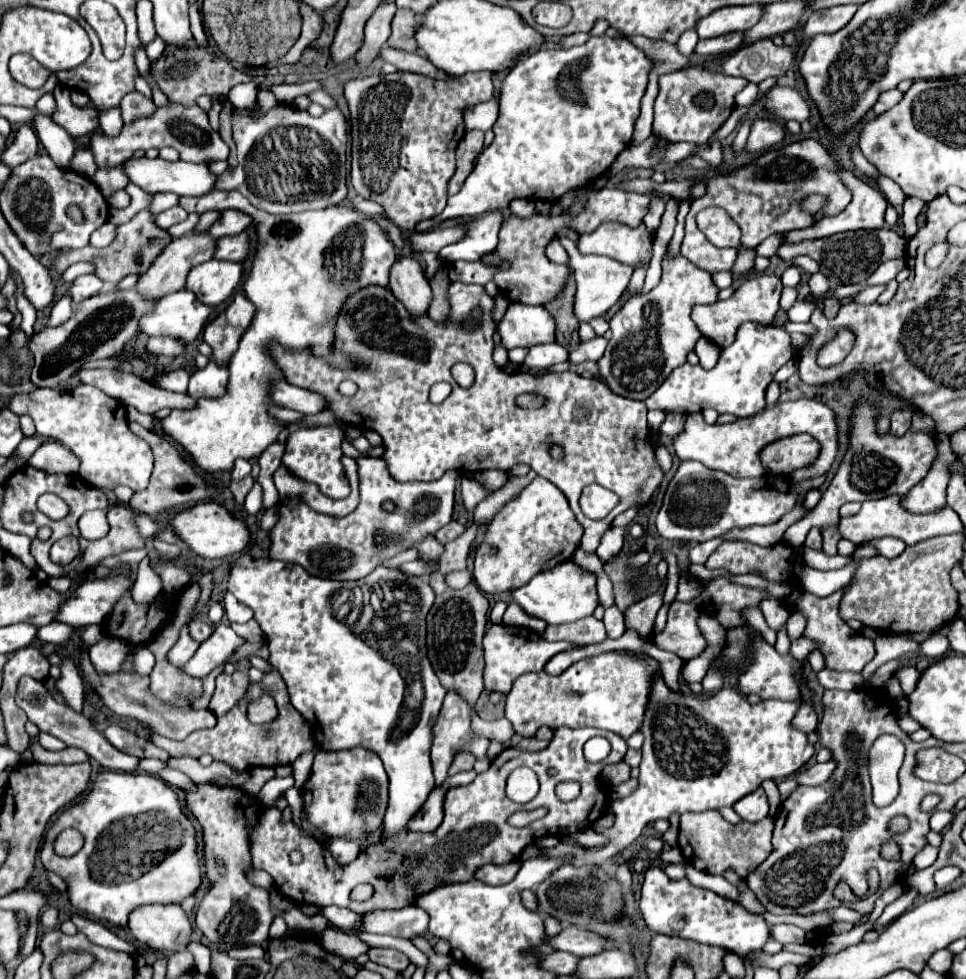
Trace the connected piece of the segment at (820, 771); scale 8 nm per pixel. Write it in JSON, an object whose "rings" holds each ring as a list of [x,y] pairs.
{"rings":[[[827,761],[827,763],[815,763],[813,767],[809,769],[803,769],[801,773],[795,775],[795,781],[799,785],[809,785],[809,787],[815,787],[815,785],[821,785],[829,779],[829,775],[833,773],[835,769],[835,763],[833,761]]]}

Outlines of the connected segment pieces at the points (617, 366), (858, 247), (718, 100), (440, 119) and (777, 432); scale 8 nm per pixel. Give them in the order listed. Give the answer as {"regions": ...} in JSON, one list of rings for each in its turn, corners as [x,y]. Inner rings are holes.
{"regions":[[[[665,253],[661,267],[663,267],[661,283],[655,289],[651,289],[649,293],[631,297],[611,319],[613,337],[609,339],[609,345],[603,357],[597,361],[601,377],[605,379],[609,389],[621,397],[643,401],[651,393],[655,393],[655,389],[659,389],[659,385],[669,377],[669,373],[687,361],[687,353],[691,353],[695,349],[695,343],[701,339],[701,331],[695,327],[695,323],[689,317],[693,303],[715,303],[717,301],[719,289],[713,283],[711,275],[699,269],[697,265],[691,265],[691,261],[687,261],[681,253],[677,253],[675,257]]],[[[873,229],[873,231],[847,231],[837,233],[817,241],[799,241],[797,245],[783,245],[779,247],[779,257],[783,261],[791,261],[797,255],[809,255],[819,263],[819,271],[829,279],[833,287],[851,285],[851,283],[865,283],[867,277],[889,259],[897,259],[903,255],[905,239],[899,237],[891,229]]],[[[701,65],[683,67],[659,79],[659,95],[655,99],[655,121],[653,133],[677,143],[687,141],[693,145],[703,145],[707,139],[729,119],[735,107],[735,95],[747,85],[743,77],[727,77],[723,73],[707,71]]],[[[381,73],[349,81],[345,85],[345,97],[351,109],[353,189],[361,197],[379,203],[385,209],[385,215],[403,231],[413,231],[419,221],[439,215],[447,203],[447,183],[455,173],[455,149],[465,135],[463,109],[493,97],[491,73],[465,73],[449,81],[431,79],[421,73]]],[[[811,399],[777,403],[773,407],[767,407],[763,413],[757,413],[753,417],[745,417],[745,419],[727,423],[727,425],[707,425],[703,421],[701,413],[693,413],[687,417],[685,431],[679,437],[675,437],[673,447],[681,461],[695,459],[711,469],[721,469],[735,477],[761,477],[763,465],[759,459],[759,453],[763,451],[763,447],[777,439],[795,435],[795,433],[813,435],[821,443],[821,457],[818,457],[813,465],[798,469],[788,477],[799,483],[799,481],[826,474],[831,469],[831,465],[837,457],[837,451],[839,451],[837,417],[835,417],[833,409],[829,409],[827,405],[823,405],[819,401],[811,401]]]]}

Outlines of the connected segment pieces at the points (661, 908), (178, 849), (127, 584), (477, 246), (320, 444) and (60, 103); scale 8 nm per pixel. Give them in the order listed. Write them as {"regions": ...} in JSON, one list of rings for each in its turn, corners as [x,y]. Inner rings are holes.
{"regions":[[[[661,867],[647,869],[639,909],[647,927],[655,933],[677,935],[707,945],[719,945],[737,953],[739,957],[745,957],[751,951],[761,951],[765,941],[769,939],[769,925],[761,915],[749,913],[737,901],[725,899],[709,889],[695,887],[689,879],[673,881]]],[[[105,771],[97,775],[93,779],[93,787],[85,795],[85,801],[65,807],[65,811],[47,831],[45,845],[39,857],[47,871],[57,873],[69,885],[69,901],[75,909],[83,911],[95,921],[107,921],[117,927],[125,927],[129,913],[141,905],[181,903],[183,899],[193,895],[203,881],[193,823],[183,813],[181,801],[173,787],[149,773]],[[65,827],[79,829],[85,837],[85,845],[73,857],[61,857],[53,851],[53,841]]],[[[137,571],[133,575],[113,577],[113,579],[101,579],[101,581],[85,581],[73,595],[67,599],[59,613],[57,621],[69,623],[73,627],[85,627],[85,625],[101,625],[111,615],[111,609],[119,597],[123,597],[123,591],[131,589],[135,583]]],[[[485,213],[477,219],[463,223],[465,235],[461,241],[447,245],[439,251],[439,259],[445,265],[453,265],[455,261],[477,261],[483,255],[489,255],[497,249],[497,233],[501,229],[503,213]]],[[[335,425],[333,427],[299,429],[297,433],[291,433],[287,439],[283,465],[295,477],[315,483],[323,495],[333,497],[333,499],[345,499],[351,493],[351,487],[349,487],[349,481],[345,477],[345,469],[341,463],[341,457],[343,457],[341,439],[343,439],[343,431]]],[[[57,85],[53,91],[55,96],[55,113],[51,119],[65,127],[73,137],[91,135],[99,129],[99,111],[95,107],[75,107],[69,99],[69,89],[65,85]]]]}

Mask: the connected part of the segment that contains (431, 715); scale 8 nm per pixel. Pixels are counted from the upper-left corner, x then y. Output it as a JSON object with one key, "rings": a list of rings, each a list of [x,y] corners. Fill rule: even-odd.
{"rings":[[[241,553],[231,563],[227,585],[230,593],[253,609],[255,619],[259,621],[269,641],[269,663],[285,679],[291,705],[301,715],[305,715],[307,721],[311,721],[311,731],[317,745],[323,747],[323,751],[365,747],[381,757],[389,775],[389,807],[385,813],[383,837],[387,839],[407,831],[407,823],[415,817],[415,813],[419,813],[431,789],[435,787],[429,759],[431,729],[447,693],[447,689],[443,689],[435,677],[431,661],[427,661],[425,615],[433,607],[435,599],[427,579],[407,575],[397,567],[377,567],[371,575],[359,581],[333,581],[313,577],[301,565],[275,561],[269,557],[255,559],[249,553]],[[341,609],[347,611],[345,617],[339,615]],[[417,677],[423,683],[425,697],[421,707],[415,709],[413,721],[409,723],[403,721],[405,691]]]}

